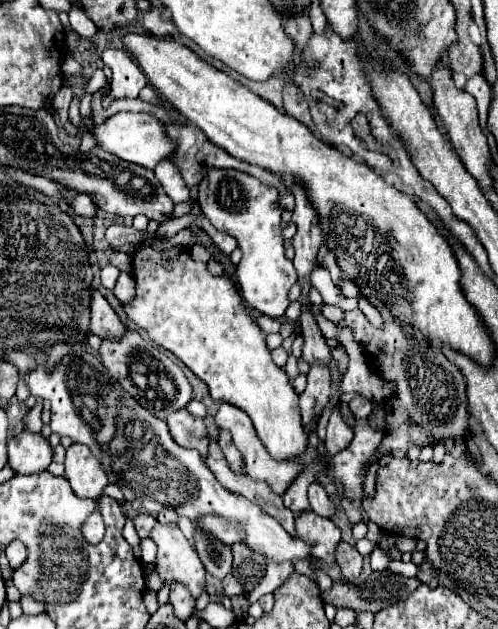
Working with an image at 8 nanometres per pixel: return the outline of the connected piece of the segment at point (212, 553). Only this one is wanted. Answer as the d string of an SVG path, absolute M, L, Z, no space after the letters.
M195 533L195 545L197 553L205 565L205 569L213 575L223 579L227 573L231 573L231 549L221 545L215 539L209 539L203 533Z

